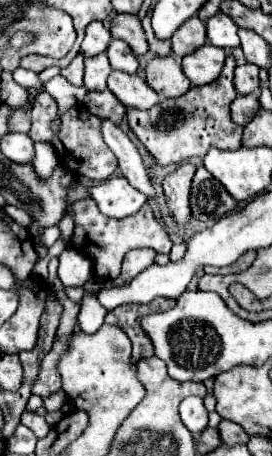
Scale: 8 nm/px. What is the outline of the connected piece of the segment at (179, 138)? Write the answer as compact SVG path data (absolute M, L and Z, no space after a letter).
M226 55L226 65L220 77L204 87L192 87L180 99L164 99L160 105L148 111L128 109L128 125L144 147L152 153L158 165L186 163L192 159L202 159L210 147L218 149L238 149L242 139L242 127L236 127L228 115L228 107L236 97L234 91L234 67L232 55Z

